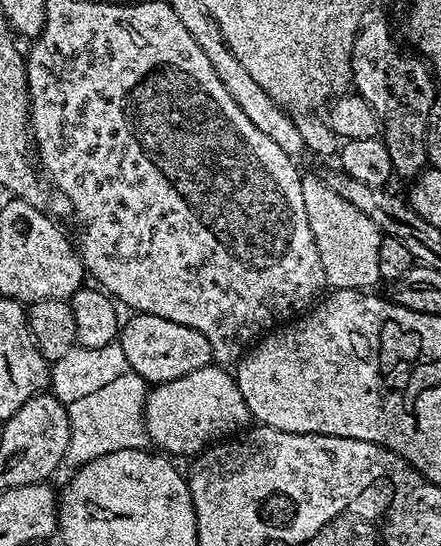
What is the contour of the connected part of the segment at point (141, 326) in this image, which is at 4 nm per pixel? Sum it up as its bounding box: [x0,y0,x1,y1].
[119,312,213,384]

